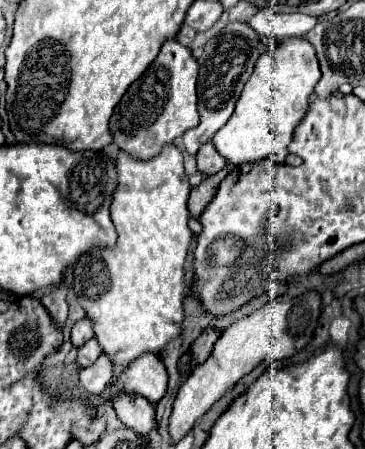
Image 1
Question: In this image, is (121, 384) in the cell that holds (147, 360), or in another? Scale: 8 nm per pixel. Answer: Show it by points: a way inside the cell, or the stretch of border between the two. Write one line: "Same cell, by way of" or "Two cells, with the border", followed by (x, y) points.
Same cell, by way of (121, 383)

